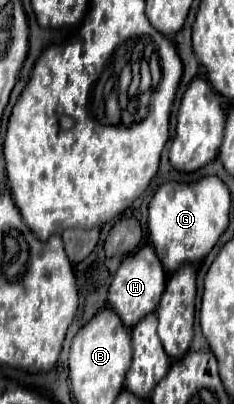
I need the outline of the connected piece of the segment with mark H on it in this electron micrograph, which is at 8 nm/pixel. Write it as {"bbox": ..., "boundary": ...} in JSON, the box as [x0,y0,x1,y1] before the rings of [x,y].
{"bbox":[109,245,165,327],"boundary":[[[153,245],[141,247],[137,253],[127,255],[109,287],[109,305],[121,317],[125,327],[133,327],[141,317],[153,313],[159,305],[161,293],[165,289],[165,269],[161,261],[157,261],[157,253],[153,253]]]}

